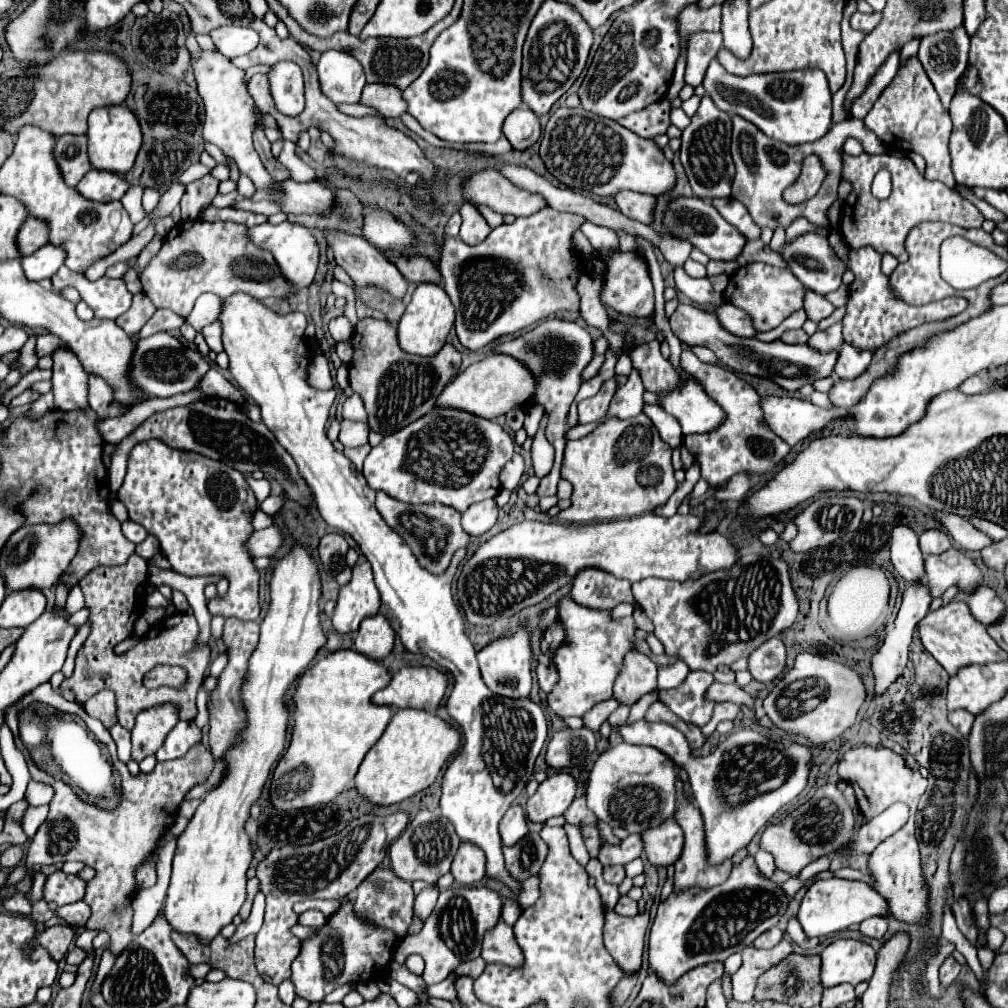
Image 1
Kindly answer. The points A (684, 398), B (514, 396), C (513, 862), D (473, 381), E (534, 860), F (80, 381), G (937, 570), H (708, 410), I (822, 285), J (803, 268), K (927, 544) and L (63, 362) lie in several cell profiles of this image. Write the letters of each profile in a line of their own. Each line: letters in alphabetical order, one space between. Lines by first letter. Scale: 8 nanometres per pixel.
A H
B D
C E
F L
G
I J
K

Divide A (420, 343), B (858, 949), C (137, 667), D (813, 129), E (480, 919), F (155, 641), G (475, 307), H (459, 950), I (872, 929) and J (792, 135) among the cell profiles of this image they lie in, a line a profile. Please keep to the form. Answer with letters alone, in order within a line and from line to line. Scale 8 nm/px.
A
B
C F
D J
E H
G
I

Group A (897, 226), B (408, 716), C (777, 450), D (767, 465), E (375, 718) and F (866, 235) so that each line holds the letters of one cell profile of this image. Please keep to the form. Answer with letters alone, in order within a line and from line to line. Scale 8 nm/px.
A F
B
C D
E

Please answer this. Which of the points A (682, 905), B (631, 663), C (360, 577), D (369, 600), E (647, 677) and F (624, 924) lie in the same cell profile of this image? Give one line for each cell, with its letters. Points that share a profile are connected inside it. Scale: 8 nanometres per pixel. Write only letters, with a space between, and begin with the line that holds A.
A
B E
C D
F

